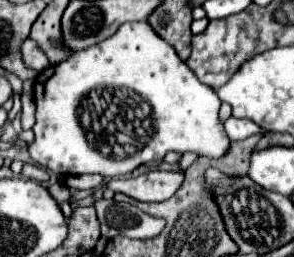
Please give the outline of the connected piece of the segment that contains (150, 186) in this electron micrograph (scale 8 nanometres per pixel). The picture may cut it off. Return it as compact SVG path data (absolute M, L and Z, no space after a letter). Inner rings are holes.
M151 170L137 178L113 178L107 188L113 192L123 192L141 202L163 202L171 198L183 182L183 174L179 172L161 172Z

